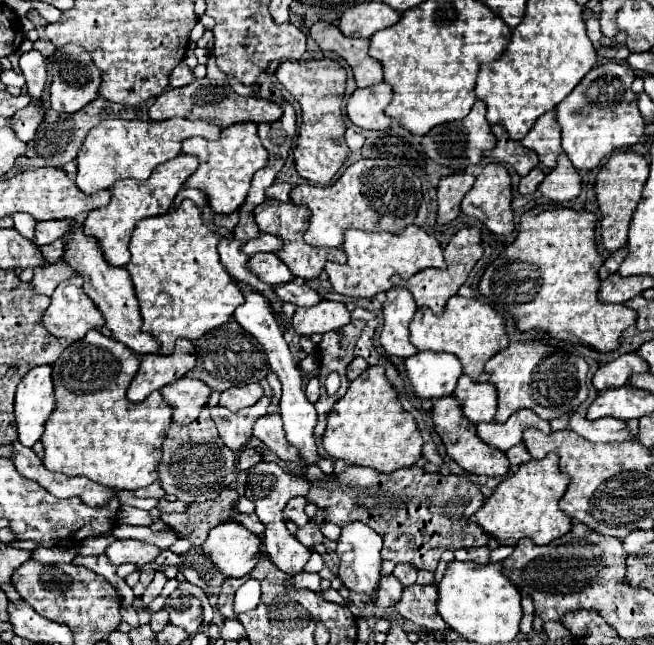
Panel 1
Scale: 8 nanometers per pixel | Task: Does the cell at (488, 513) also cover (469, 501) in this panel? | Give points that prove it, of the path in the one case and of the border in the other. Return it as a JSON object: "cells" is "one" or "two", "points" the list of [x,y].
{"cells":"two","points":[[485,499],[482,507],[470,519],[477,523],[489,535],[489,538]]}

